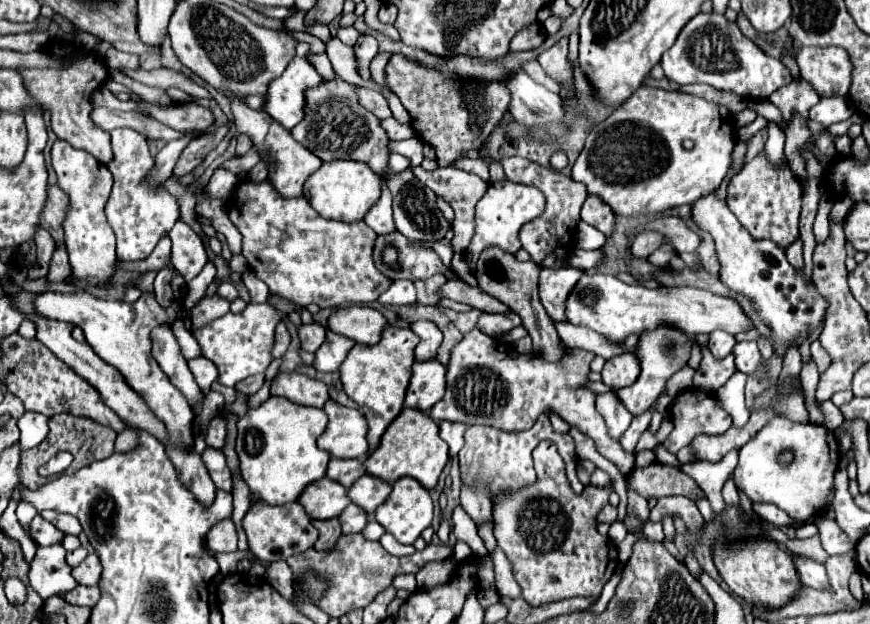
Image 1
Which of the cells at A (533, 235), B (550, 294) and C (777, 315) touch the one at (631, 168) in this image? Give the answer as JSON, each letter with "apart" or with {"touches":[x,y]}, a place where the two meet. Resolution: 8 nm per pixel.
{"A":{"touches":[581,182]},"B":"apart","C":{"touches":[704,196]}}

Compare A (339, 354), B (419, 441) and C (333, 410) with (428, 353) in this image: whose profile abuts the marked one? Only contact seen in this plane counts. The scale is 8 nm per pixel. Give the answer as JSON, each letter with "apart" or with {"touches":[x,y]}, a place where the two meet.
{"A":"apart","B":"apart","C":"apart"}

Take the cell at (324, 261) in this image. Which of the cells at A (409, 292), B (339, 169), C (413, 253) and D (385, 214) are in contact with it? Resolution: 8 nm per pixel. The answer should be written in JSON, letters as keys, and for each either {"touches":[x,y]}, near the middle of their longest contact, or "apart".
{"A":{"touches":[386,290]},"B":{"touches":[324,216]},"C":{"touches":[376,264]},"D":{"touches":[369,227]}}

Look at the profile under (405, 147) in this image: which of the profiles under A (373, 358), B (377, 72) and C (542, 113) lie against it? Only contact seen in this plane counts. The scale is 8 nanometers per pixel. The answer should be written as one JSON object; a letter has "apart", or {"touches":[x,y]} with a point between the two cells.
{"A":"apart","B":"apart","C":"apart"}

